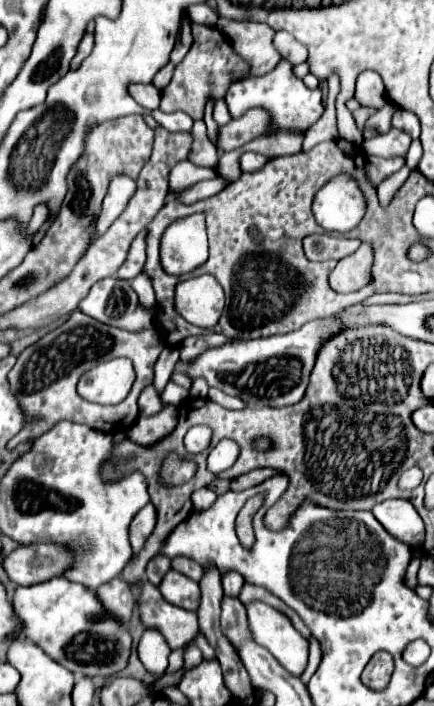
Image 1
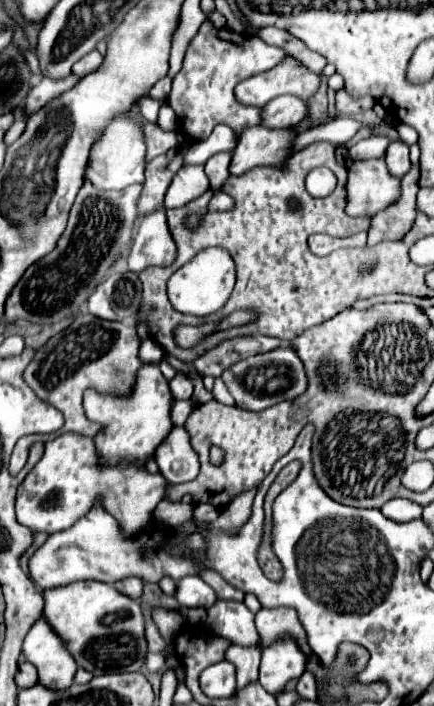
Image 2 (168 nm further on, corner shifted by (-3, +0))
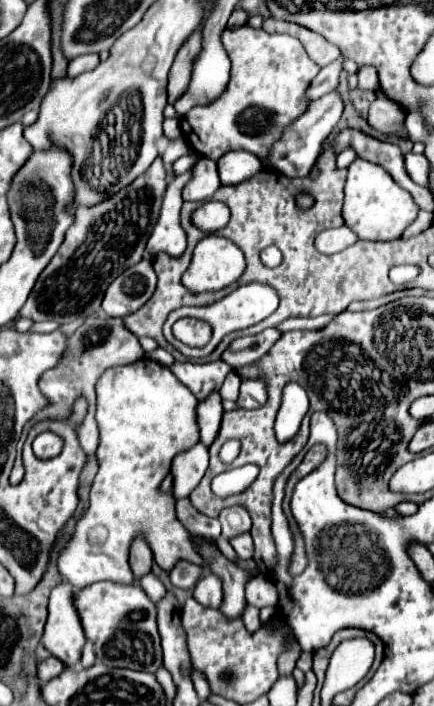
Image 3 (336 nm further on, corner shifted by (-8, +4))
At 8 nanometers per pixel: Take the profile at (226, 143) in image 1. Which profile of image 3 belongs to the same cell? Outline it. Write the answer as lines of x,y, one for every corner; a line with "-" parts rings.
340,54
338,60
334,60
332,64
324,66
324,68
318,72
318,76
312,80
312,86
310,86
310,90
308,90
308,98
310,98
310,100
316,100
316,98
324,96
324,94
332,92
332,90
338,86
340,74
342,74
342,70
344,70
344,68
342,68
344,60
346,60
346,56

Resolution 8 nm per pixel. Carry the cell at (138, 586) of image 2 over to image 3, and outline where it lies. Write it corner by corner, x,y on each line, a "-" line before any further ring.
136,538
132,542
130,548
130,566
132,572
136,574
136,578
140,578
140,574
146,574
152,568
152,550
148,550
148,542
144,542
142,538

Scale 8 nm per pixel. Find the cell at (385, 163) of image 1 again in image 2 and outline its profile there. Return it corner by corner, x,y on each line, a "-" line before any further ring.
385,158
353,162
349,166
347,194
345,212
349,216
375,216
399,196
399,178
389,172

